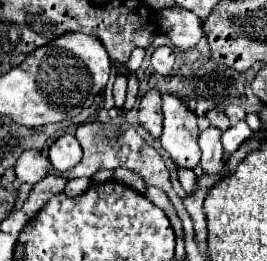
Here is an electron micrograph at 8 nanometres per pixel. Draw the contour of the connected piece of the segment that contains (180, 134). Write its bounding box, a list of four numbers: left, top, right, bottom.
[159,92,201,168]

